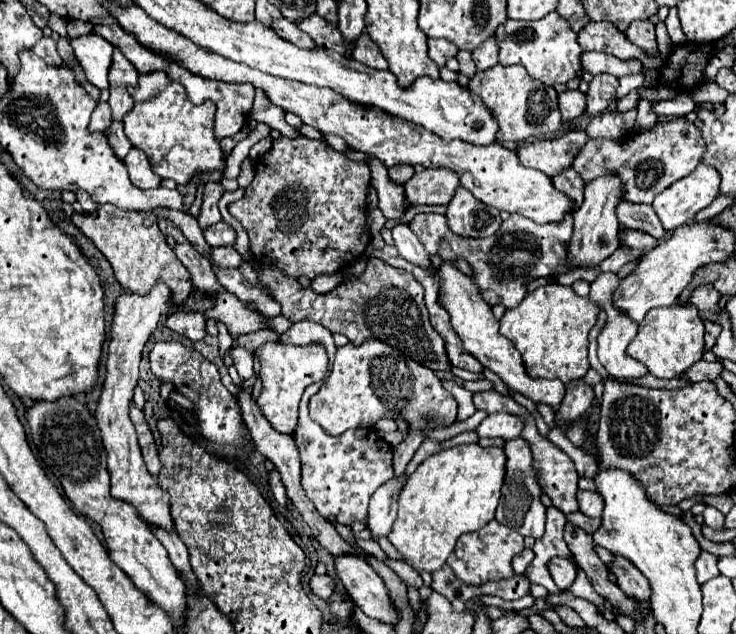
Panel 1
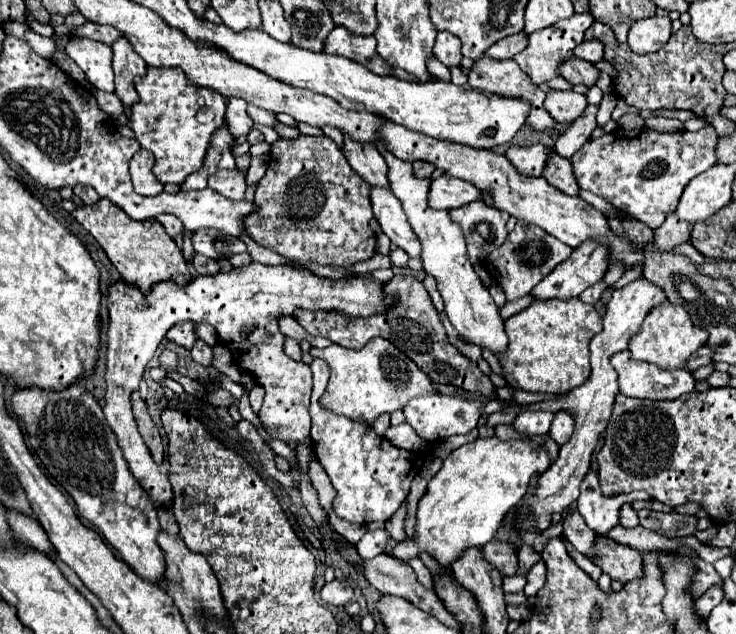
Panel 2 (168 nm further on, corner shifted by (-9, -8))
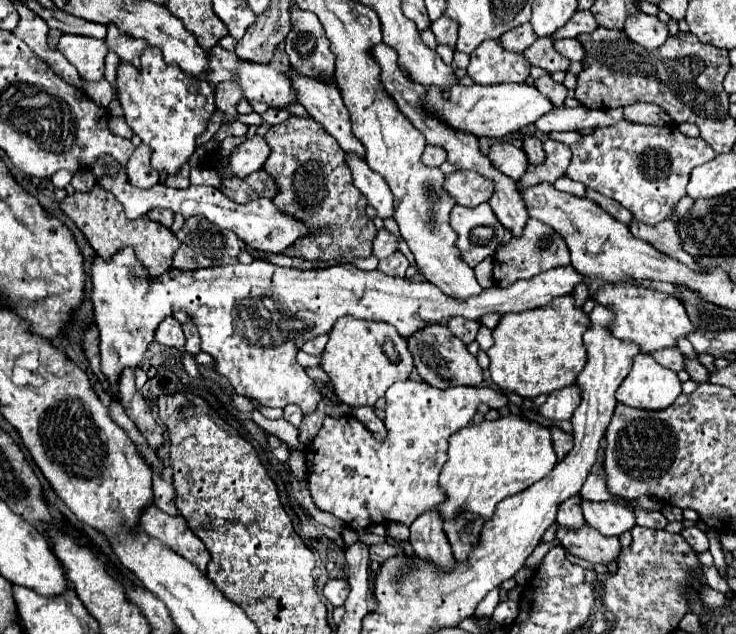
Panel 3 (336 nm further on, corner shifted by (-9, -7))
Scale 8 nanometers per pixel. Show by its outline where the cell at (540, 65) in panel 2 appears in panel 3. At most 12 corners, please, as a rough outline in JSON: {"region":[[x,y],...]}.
{"region":[[576,11],[552,39],[576,37],[594,31],[596,19],[590,11]]}

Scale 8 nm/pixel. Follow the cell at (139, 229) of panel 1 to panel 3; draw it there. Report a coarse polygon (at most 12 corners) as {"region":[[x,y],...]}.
{"region":[[104,187],[60,209],[100,257],[134,247],[152,277],[172,269],[180,241],[146,215],[130,221]]}

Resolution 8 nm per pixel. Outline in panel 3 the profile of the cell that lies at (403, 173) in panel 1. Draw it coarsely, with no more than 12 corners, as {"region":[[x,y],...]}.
{"region":[[426,145],[422,161],[440,167],[446,161],[442,147]]}

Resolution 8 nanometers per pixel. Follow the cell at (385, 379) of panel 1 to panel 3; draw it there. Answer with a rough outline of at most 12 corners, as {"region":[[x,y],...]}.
{"region":[[340,317],[322,369],[336,397],[374,407],[412,355],[382,321]]}

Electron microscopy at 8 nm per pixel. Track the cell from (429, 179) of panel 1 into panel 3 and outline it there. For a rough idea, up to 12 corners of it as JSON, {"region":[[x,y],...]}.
{"region":[[456,171],[444,187],[454,201],[476,207],[494,183],[476,171]]}

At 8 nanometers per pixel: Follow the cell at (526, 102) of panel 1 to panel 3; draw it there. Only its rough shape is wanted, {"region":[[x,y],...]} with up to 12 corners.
{"region":[[490,39],[470,53],[468,75],[480,85],[524,83],[522,53]]}

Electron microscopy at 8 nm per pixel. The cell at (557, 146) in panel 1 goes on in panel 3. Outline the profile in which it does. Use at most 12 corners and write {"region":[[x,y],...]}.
{"region":[[492,143],[488,159],[514,181],[524,175],[526,153],[510,143]]}

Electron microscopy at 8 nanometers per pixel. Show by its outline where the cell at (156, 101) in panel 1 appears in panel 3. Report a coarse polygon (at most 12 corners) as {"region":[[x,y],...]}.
{"region":[[142,51],[120,61],[116,99],[174,175],[216,109],[208,81]]}

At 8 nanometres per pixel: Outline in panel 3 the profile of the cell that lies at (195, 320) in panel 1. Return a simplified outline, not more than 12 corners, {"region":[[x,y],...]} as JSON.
{"region":[[174,317],[156,327],[154,341],[184,351],[184,333]]}

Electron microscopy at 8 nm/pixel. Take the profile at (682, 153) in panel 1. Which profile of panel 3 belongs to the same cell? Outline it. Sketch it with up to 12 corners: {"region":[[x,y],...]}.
{"region":[[624,119],[570,145],[566,175],[642,223],[670,219],[716,157]]}

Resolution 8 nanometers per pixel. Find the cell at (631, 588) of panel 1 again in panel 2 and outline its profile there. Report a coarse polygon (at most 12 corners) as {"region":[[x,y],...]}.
{"region":[[598,536],[596,566],[628,584],[644,576],[642,556]]}

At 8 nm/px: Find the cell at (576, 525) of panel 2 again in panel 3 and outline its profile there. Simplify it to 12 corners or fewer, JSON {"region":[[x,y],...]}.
{"region":[[580,497],[560,503],[556,521],[564,527],[582,527],[586,521]]}

